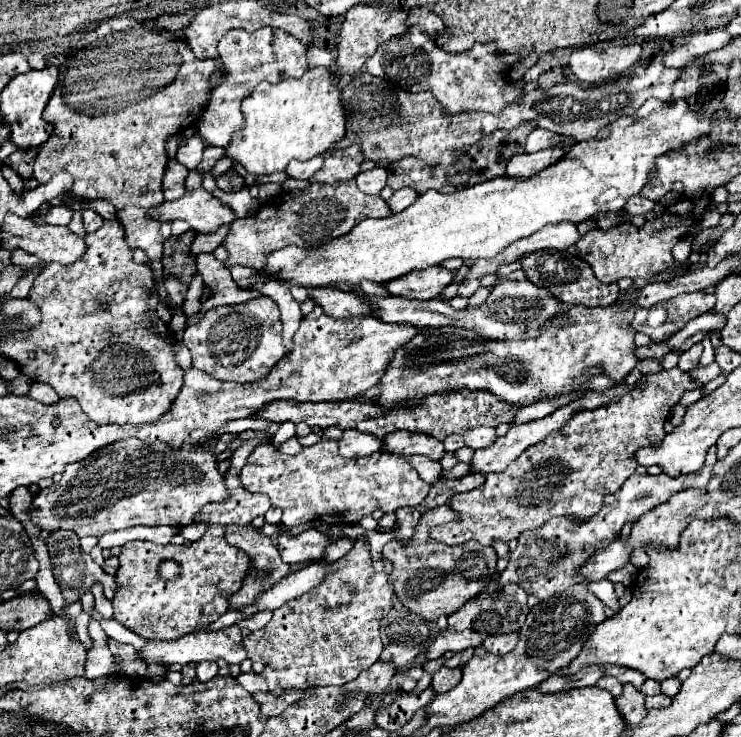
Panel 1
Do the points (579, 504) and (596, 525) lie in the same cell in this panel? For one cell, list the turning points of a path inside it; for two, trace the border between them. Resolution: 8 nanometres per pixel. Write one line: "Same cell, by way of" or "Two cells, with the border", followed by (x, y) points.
Two cells, with the border (531, 530), (542, 526), (547, 520), (554, 517), (588, 518), (598, 514), (599, 510), (602, 510), (604, 499), (609, 494), (619, 491), (628, 478)

